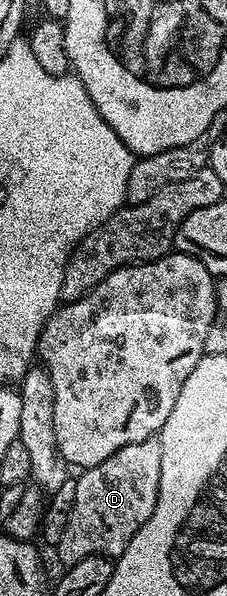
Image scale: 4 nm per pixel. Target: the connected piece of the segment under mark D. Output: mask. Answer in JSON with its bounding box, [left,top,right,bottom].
[56,439,162,567]

